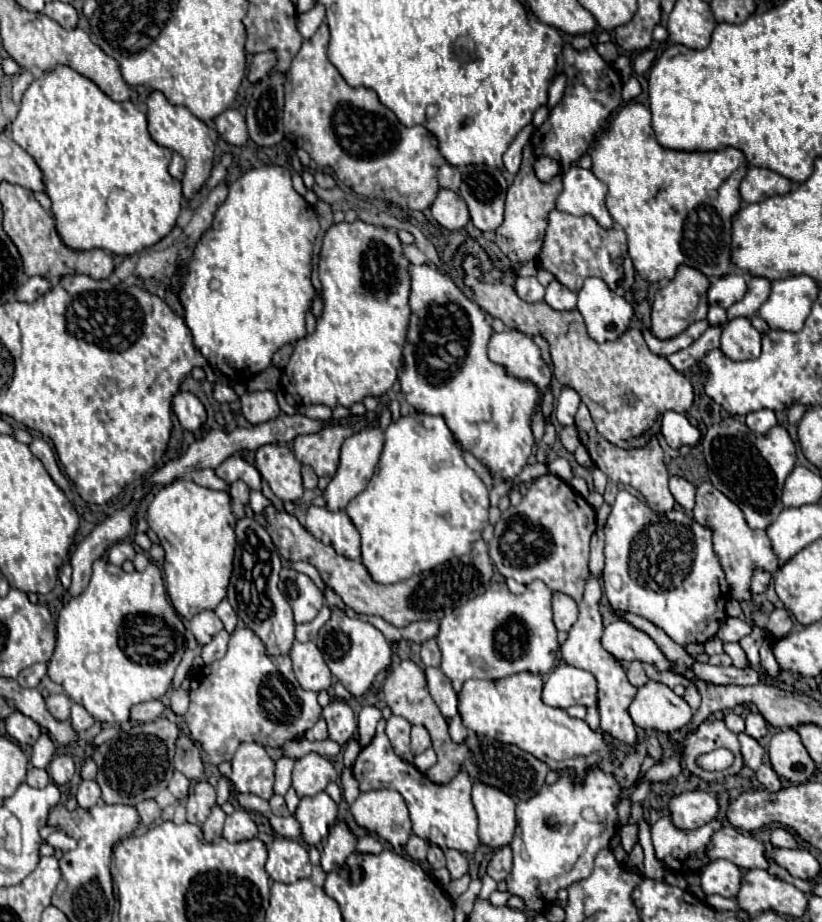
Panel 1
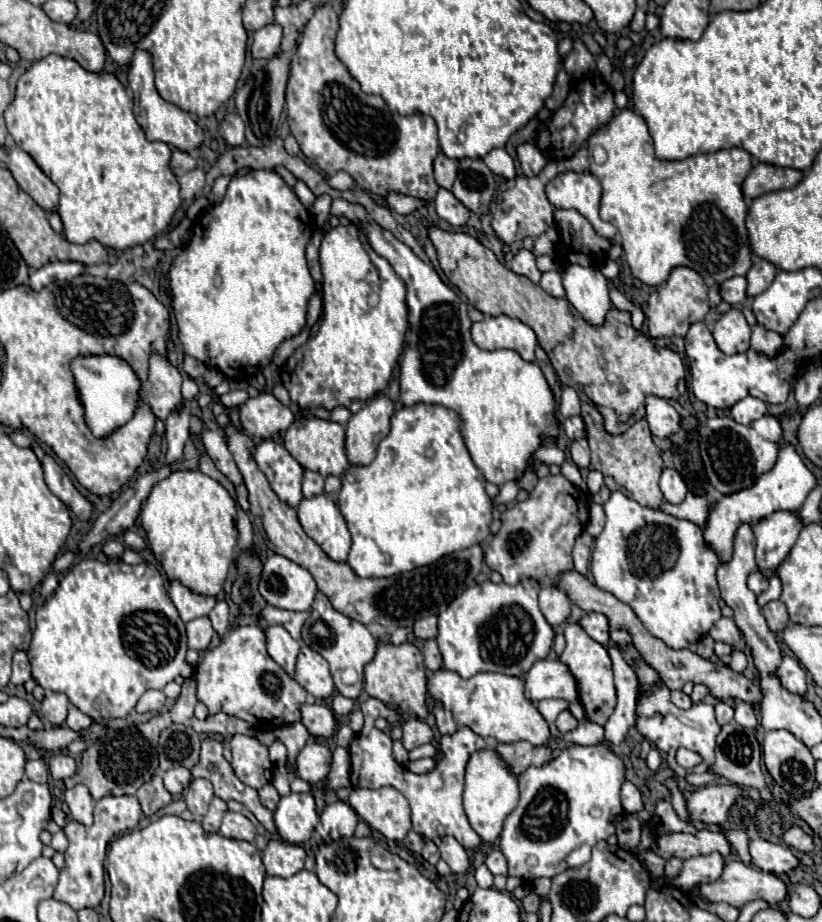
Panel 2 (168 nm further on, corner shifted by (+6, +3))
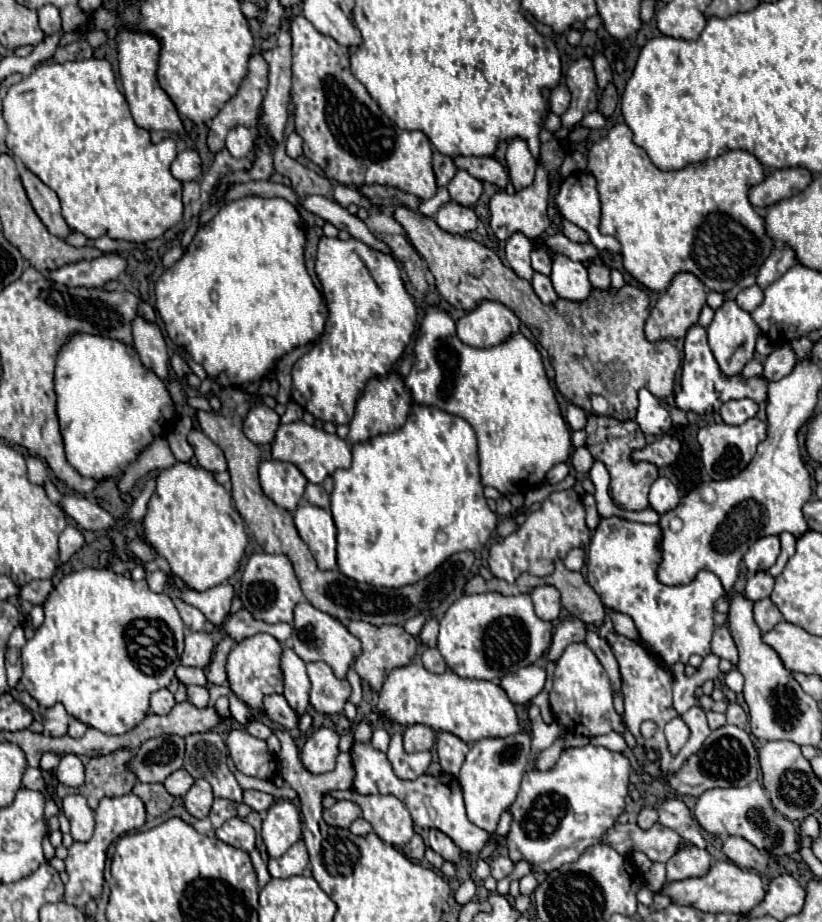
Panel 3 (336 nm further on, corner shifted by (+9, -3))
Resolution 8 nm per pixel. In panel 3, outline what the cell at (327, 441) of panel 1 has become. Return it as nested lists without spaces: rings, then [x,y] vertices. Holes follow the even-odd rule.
[[[299,420],[299,422],[279,426],[275,442],[273,442],[273,458],[295,464],[305,474],[305,478],[309,482],[323,484],[323,480],[327,476],[333,476],[335,470],[349,468],[349,464],[351,464],[351,448],[337,434],[327,434],[325,430],[319,430],[319,428],[309,426],[303,420]]]

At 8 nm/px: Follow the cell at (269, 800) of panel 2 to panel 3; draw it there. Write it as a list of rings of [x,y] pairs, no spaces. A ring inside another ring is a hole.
[[[245,790],[243,792],[243,802],[259,812],[259,814],[265,814],[269,810],[269,806],[275,802],[275,798],[271,794],[265,794],[265,792],[259,792],[259,790]]]

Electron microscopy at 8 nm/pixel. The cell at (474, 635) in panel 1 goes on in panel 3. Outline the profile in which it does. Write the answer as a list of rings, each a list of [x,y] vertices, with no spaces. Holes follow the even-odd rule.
[[[497,592],[465,594],[455,600],[439,622],[437,648],[447,668],[465,680],[501,682],[501,676],[535,664],[551,646],[553,626],[537,618],[529,594],[503,596]]]

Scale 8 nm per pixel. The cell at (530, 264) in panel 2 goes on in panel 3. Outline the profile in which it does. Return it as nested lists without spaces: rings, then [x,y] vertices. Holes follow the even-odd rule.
[[[521,232],[513,234],[505,244],[505,258],[507,258],[509,266],[515,270],[515,274],[525,280],[533,278],[533,268],[531,268],[529,256],[531,256],[531,240]]]

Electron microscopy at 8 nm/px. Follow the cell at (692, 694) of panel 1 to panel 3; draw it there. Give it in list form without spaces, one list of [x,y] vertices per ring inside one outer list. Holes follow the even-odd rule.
[[[705,694],[699,696],[699,706],[705,711],[713,710],[721,713],[725,713],[727,709],[727,703],[723,701],[714,701],[712,698],[709,698],[709,696],[705,696]]]

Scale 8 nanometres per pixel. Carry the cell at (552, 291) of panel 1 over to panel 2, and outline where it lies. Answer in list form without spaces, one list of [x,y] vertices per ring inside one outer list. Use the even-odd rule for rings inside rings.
[[[556,270],[552,272],[544,272],[542,274],[542,280],[540,280],[540,286],[554,298],[564,298],[566,292],[564,292],[564,286],[562,286],[562,278]]]

